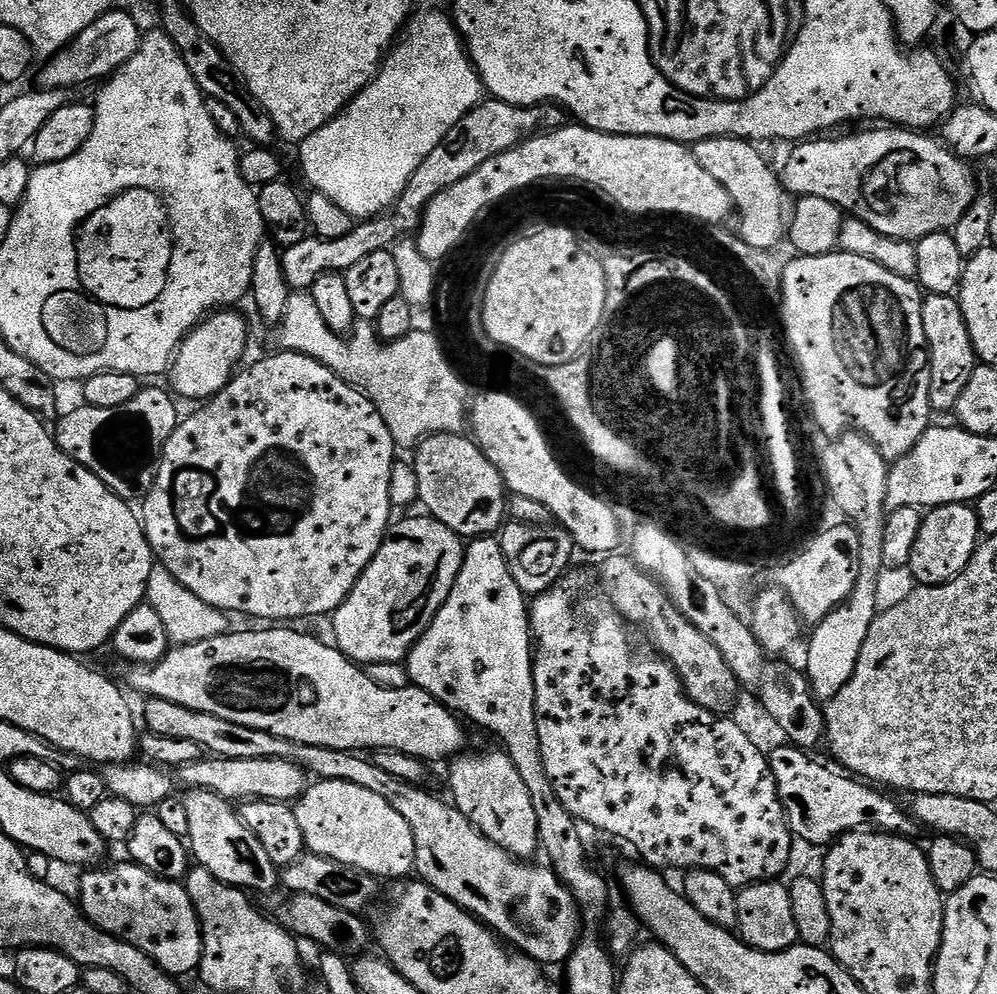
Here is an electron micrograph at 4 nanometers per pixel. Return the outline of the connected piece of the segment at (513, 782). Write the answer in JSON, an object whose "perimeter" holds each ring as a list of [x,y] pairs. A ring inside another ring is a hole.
{"perimeter":[[[507,751],[476,752],[473,756],[461,754],[451,761],[452,769],[448,772],[448,784],[452,787],[451,799],[454,806],[480,831],[490,838],[502,850],[506,850],[521,860],[531,861],[535,852],[541,851],[538,834],[538,814],[534,814],[534,802],[530,800],[530,790],[526,790],[526,782],[522,782],[522,774],[515,762],[508,757]]]}

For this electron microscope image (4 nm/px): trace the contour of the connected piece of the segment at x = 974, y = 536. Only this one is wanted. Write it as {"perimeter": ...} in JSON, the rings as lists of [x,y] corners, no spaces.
{"perimeter":[[[942,504],[924,516],[918,530],[918,542],[914,542],[914,550],[910,554],[907,571],[912,572],[917,585],[945,584],[966,567],[976,553],[976,546],[981,539],[975,507],[968,504]]]}

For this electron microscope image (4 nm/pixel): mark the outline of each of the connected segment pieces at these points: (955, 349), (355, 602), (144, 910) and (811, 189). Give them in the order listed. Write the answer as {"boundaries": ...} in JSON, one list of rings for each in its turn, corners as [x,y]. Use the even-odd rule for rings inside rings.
{"boundaries":[[[[928,294],[923,297],[922,326],[928,339],[928,359],[932,373],[930,374],[930,402],[933,413],[951,413],[955,409],[958,398],[962,398],[962,390],[966,390],[966,382],[970,382],[970,374],[978,367],[976,348],[970,338],[970,330],[966,326],[966,318],[962,314],[962,306],[955,295]]],[[[419,515],[412,516],[409,520],[397,519],[391,525],[378,554],[374,554],[370,566],[366,566],[366,570],[360,575],[354,590],[350,590],[342,606],[338,606],[335,612],[331,613],[330,623],[335,647],[349,660],[361,666],[399,664],[407,661],[408,653],[434,622],[438,610],[442,610],[460,573],[465,550],[461,537],[431,516]]],[[[125,862],[125,864],[112,864],[109,868],[105,866],[92,866],[80,880],[80,896],[78,903],[84,909],[84,915],[103,932],[110,933],[118,940],[130,942],[130,946],[138,946],[142,954],[146,954],[162,970],[166,970],[171,976],[185,978],[197,971],[202,958],[202,930],[200,919],[187,887],[183,883],[166,878],[158,878],[150,874],[142,866]]],[[[876,126],[873,132],[856,132],[853,136],[840,136],[837,140],[809,138],[797,143],[779,173],[789,197],[826,198],[834,202],[841,212],[849,217],[869,224],[878,234],[891,240],[915,242],[926,238],[926,234],[946,232],[955,228],[962,214],[978,198],[976,180],[969,166],[956,156],[952,149],[932,134],[921,134],[903,126]]]]}

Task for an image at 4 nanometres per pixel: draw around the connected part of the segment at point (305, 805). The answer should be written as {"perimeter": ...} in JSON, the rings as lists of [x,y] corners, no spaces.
{"perimeter":[[[320,780],[305,791],[295,805],[295,809],[298,823],[302,826],[305,849],[311,855],[334,858],[334,862],[354,866],[371,876],[383,878],[385,881],[388,879],[388,882],[396,882],[413,875],[416,867],[416,851],[410,822],[406,822],[406,818],[402,818],[402,814],[394,810],[394,806],[386,802],[386,798],[380,798],[378,794],[373,794],[370,790],[362,790],[362,786],[354,786],[350,782]]]}

